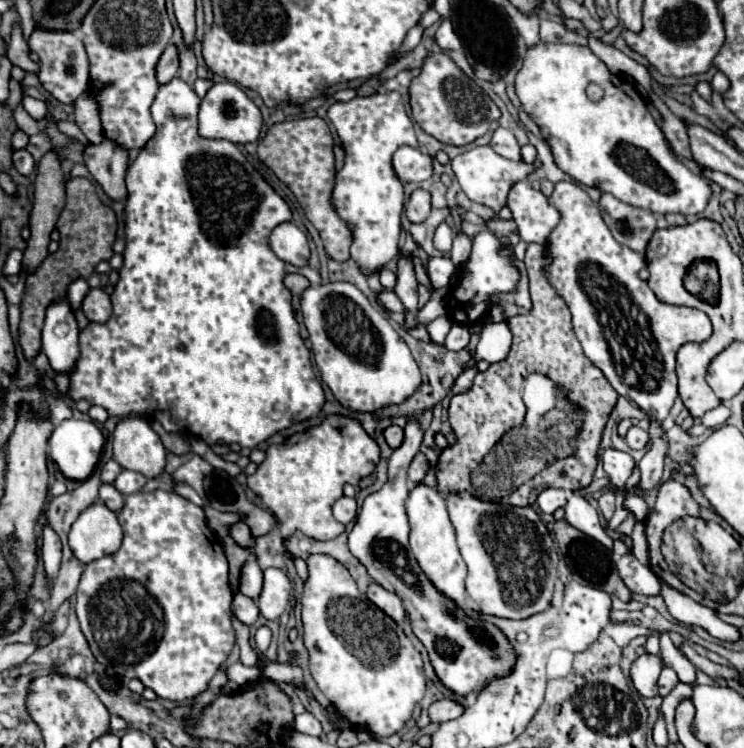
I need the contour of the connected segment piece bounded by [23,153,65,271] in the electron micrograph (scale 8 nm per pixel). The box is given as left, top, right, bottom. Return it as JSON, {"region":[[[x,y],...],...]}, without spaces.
{"region":[[[47,153],[39,167],[37,167],[37,179],[35,179],[35,203],[33,203],[33,211],[31,211],[31,239],[27,243],[25,249],[25,257],[23,257],[23,267],[25,271],[33,271],[45,257],[47,257],[47,245],[49,245],[49,235],[59,219],[59,213],[65,205],[65,181],[63,181],[63,173],[61,173],[61,163],[57,159],[55,153]]]}

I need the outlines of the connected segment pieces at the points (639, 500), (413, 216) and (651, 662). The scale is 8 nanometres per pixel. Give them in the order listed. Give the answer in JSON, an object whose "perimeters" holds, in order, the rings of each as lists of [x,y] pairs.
{"perimeters":[[[[625,493],[625,507],[635,515],[637,521],[645,521],[647,517],[647,503],[641,495],[633,495],[633,493]]],[[[415,189],[407,201],[407,217],[411,223],[423,223],[431,213],[431,195],[425,189]]],[[[641,655],[631,665],[631,683],[643,697],[657,695],[657,677],[663,669],[659,655]]]]}

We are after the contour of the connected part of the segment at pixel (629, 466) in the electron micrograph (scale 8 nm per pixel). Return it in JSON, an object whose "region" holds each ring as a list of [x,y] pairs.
{"region":[[[605,449],[603,455],[601,455],[601,459],[603,459],[605,473],[609,475],[611,483],[617,485],[617,487],[623,487],[625,481],[629,479],[629,475],[635,469],[633,457],[627,455],[627,453],[621,453],[617,449]]]}

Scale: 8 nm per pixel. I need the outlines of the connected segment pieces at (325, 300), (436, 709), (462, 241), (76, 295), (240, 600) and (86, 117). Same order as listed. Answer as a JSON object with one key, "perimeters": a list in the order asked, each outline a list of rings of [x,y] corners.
{"perimeters":[[[[325,283],[319,287],[309,287],[301,297],[301,311],[305,317],[305,327],[313,343],[315,365],[321,379],[329,385],[337,401],[353,411],[377,411],[385,405],[405,401],[417,385],[421,385],[421,373],[405,341],[391,327],[387,317],[383,317],[369,299],[351,283]]],[[[439,699],[429,707],[429,717],[431,721],[437,721],[437,723],[457,719],[461,713],[463,713],[463,705],[457,699]]],[[[457,233],[453,239],[451,261],[455,263],[455,267],[461,267],[463,263],[467,263],[469,255],[471,255],[471,239],[465,233]]],[[[83,277],[75,279],[75,281],[69,285],[69,301],[71,301],[73,309],[77,309],[77,307],[81,305],[81,301],[83,301],[83,297],[85,297],[87,291],[89,291],[89,285],[87,285],[87,281],[85,281]]],[[[237,593],[235,599],[233,599],[233,605],[235,605],[235,617],[237,617],[243,625],[251,627],[251,625],[257,621],[257,617],[259,617],[259,607],[255,605],[255,601],[249,601],[249,597],[245,597],[243,593]]],[[[83,93],[75,103],[75,123],[81,133],[91,141],[91,145],[99,145],[103,141],[101,121],[97,113],[97,103],[93,101],[93,93]]]]}

